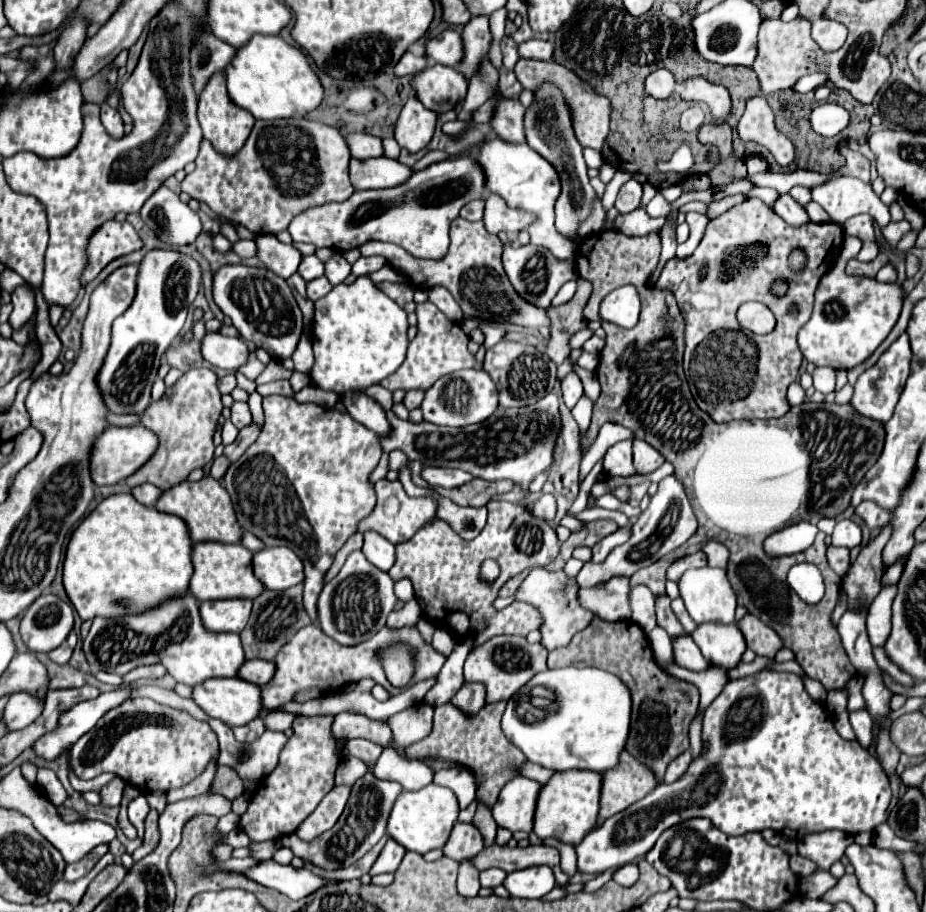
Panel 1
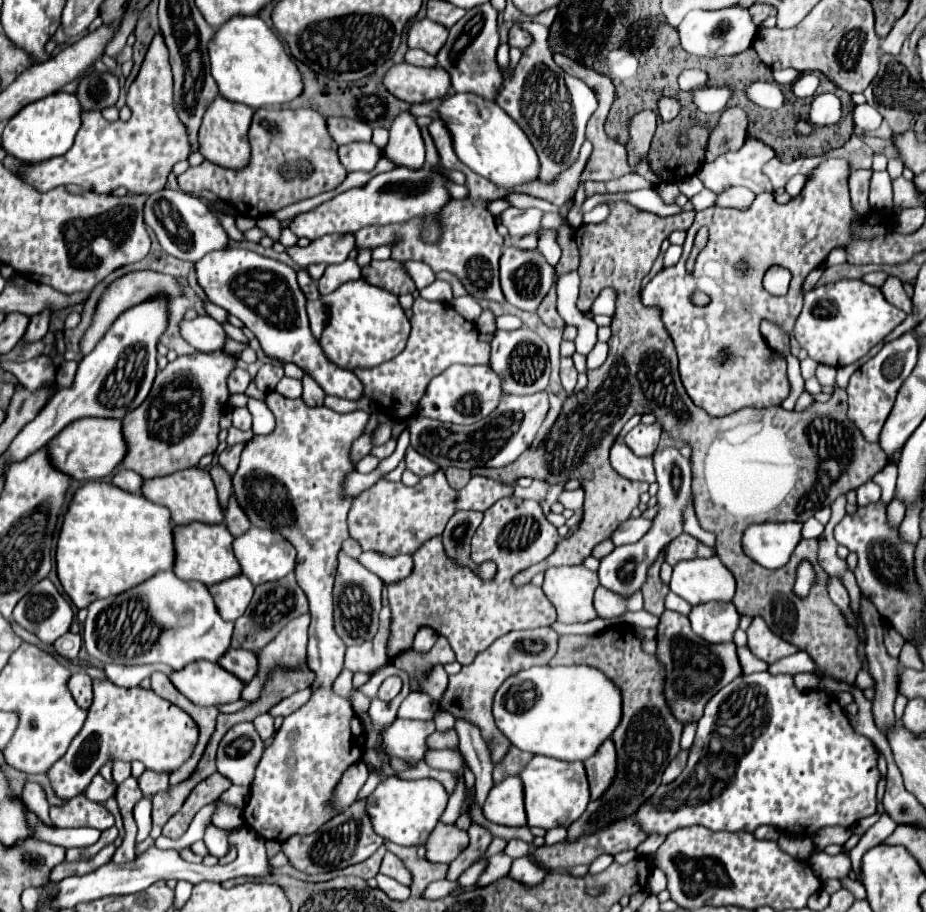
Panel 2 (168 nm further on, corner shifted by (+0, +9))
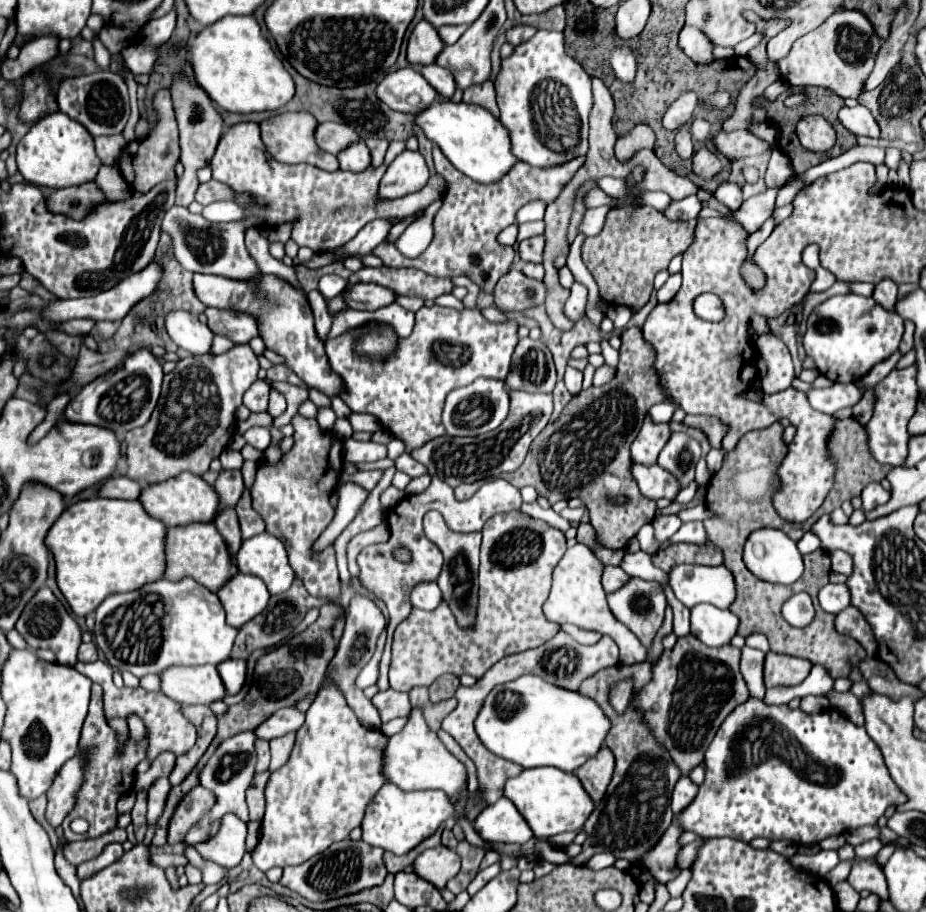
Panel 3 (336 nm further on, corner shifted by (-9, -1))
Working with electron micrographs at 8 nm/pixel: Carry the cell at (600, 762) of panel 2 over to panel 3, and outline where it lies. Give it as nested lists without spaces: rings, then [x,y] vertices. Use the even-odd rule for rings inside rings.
[[[602,748],[602,752],[598,752],[598,756],[594,756],[594,760],[588,760],[582,768],[578,768],[574,774],[580,776],[586,792],[590,794],[590,798],[594,802],[600,802],[602,796],[606,794],[606,788],[612,780],[614,774],[614,754],[610,752],[610,748]]]

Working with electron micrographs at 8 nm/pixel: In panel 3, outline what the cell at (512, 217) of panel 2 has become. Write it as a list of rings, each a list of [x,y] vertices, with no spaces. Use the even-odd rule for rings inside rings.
[[[544,236],[526,238],[518,246],[520,258],[526,260],[526,262],[540,262],[542,260],[542,250],[544,250]]]

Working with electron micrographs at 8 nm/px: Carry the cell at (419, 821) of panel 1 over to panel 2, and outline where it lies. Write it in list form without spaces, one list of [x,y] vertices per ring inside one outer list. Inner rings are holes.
[[[387,776],[367,798],[365,810],[371,818],[373,830],[383,840],[389,840],[399,846],[423,846],[433,828],[437,826],[445,806],[447,806],[447,792],[441,782],[433,778],[401,780],[395,776]]]

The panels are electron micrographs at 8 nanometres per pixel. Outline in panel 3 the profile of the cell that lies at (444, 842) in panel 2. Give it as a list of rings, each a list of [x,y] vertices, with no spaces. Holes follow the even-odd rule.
[[[438,846],[422,852],[414,866],[422,878],[430,880],[436,888],[442,890],[446,882],[460,872],[460,856],[446,846]]]

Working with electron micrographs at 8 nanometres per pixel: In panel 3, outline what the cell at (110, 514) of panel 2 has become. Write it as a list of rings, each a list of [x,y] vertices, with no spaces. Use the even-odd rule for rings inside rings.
[[[80,500],[54,522],[46,546],[56,558],[58,588],[76,616],[88,616],[110,594],[132,592],[160,580],[166,570],[166,524],[152,518],[138,500]]]

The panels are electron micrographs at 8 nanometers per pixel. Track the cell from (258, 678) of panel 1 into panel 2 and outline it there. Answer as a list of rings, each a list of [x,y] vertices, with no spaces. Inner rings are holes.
[[[227,650],[219,658],[219,666],[237,676],[241,682],[249,682],[257,672],[257,656],[251,650]]]

